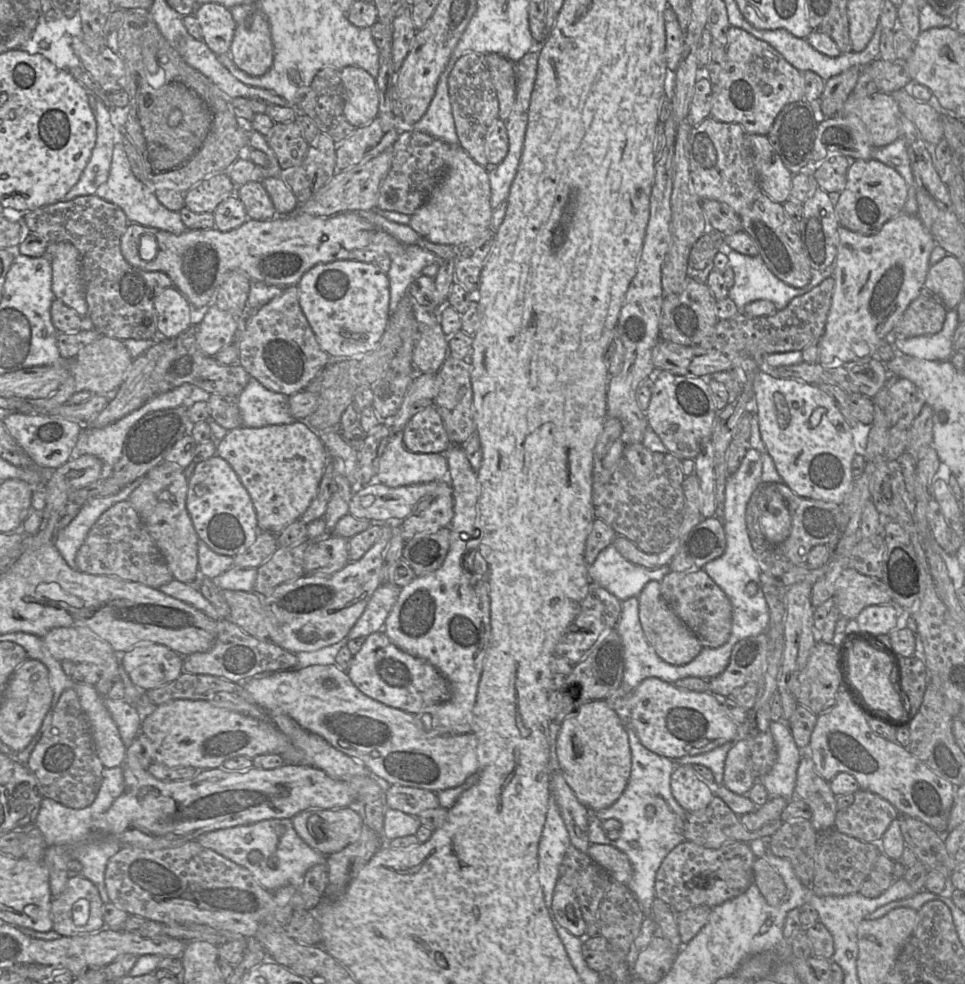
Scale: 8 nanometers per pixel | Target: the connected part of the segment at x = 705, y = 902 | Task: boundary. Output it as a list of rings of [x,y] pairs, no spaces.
[[[691,841],[677,845],[663,860],[656,874],[655,895],[676,913],[697,906],[714,908],[742,895],[753,881],[756,855],[749,843],[729,842],[719,849],[708,849]]]

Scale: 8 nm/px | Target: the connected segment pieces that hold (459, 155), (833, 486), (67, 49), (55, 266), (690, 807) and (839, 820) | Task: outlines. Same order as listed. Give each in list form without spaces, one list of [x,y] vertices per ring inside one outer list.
[[[457,145],[448,152],[448,166],[444,176],[426,202],[411,216],[409,226],[432,243],[464,246],[491,229],[492,213],[487,168],[478,164],[462,147]]]
[[[740,355],[738,366],[741,367],[746,381],[752,384],[761,439],[783,483],[801,497],[841,505],[854,480],[851,465],[856,452],[852,428],[832,398],[817,385],[800,380],[776,378],[761,371],[749,355]]]
[[[77,13],[73,17],[60,15],[54,20],[39,18],[37,27],[31,39],[25,42],[19,49],[29,54],[41,54],[57,68],[69,70],[81,65],[81,62],[72,47],[72,38],[75,36],[82,37],[80,13]]]
[[[70,242],[50,244],[47,248],[52,267],[52,291],[55,298],[75,310],[81,317],[87,316],[84,281],[80,253]]]
[[[681,765],[671,775],[671,792],[686,812],[704,809],[713,799],[713,788],[703,781],[693,765]]]
[[[860,789],[853,795],[853,803],[837,811],[834,829],[863,842],[879,844],[891,822],[900,813],[875,793]]]

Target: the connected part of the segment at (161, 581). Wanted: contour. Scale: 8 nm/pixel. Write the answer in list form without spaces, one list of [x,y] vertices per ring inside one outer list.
[[[129,500],[115,503],[95,522],[76,555],[77,569],[115,576],[158,589],[174,579],[167,563]]]

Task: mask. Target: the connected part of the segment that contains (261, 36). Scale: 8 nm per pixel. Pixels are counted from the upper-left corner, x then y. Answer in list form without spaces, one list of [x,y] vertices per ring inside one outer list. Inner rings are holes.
[[[256,12],[237,25],[228,55],[238,69],[250,76],[263,76],[269,71],[274,49],[263,13]]]

